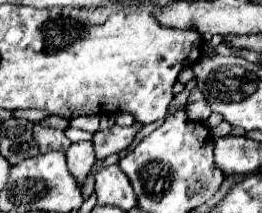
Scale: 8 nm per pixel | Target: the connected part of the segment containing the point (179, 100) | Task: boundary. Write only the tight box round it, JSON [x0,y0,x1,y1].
[167,79,196,115]

